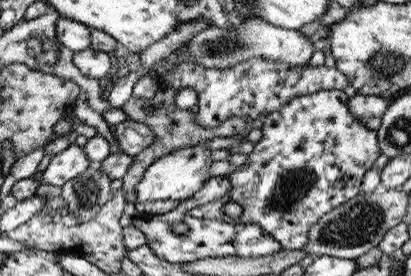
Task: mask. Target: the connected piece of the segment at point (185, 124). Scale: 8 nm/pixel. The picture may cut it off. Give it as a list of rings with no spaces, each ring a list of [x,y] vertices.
[[[171,87],[157,88],[155,94],[151,98],[137,98],[129,97],[127,102],[121,106],[121,112],[127,115],[127,119],[133,122],[144,124],[153,132],[153,142],[147,147],[144,147],[141,152],[132,156],[130,165],[126,168],[124,175],[121,178],[121,188],[125,195],[125,202],[134,203],[136,184],[141,180],[145,169],[156,159],[162,157],[164,154],[169,154],[175,149],[180,149],[189,145],[200,144],[204,140],[211,140],[217,137],[235,137],[243,131],[245,123],[237,116],[231,116],[224,122],[221,122],[217,128],[209,130],[203,128],[199,124],[195,124],[193,119],[195,115],[192,109],[181,109],[175,105],[173,98],[175,98],[176,90]]]

